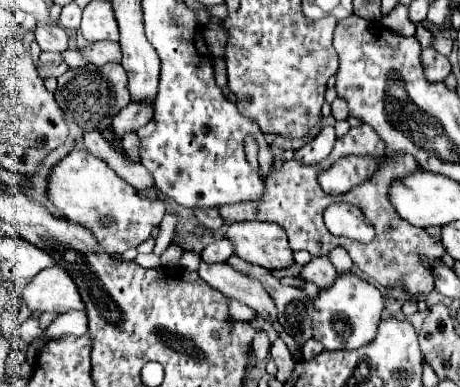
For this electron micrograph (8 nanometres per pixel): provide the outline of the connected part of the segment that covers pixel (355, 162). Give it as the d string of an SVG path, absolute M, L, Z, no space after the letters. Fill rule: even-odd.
M349 155L339 159L339 163L335 161L329 169L321 171L317 181L325 193L331 193L331 195L347 193L353 187L361 185L363 181L371 179L377 165L376 158Z

